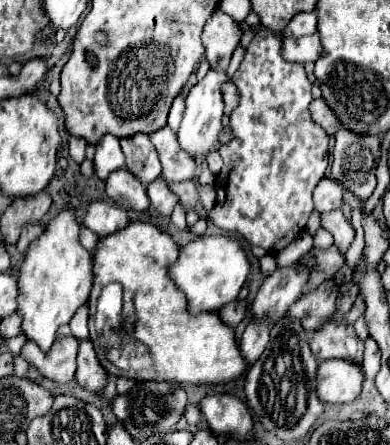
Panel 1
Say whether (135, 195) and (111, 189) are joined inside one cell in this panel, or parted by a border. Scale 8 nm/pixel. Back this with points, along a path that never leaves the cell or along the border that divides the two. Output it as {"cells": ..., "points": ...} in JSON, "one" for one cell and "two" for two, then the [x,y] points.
{"cells":"one","points":[[125,187]]}

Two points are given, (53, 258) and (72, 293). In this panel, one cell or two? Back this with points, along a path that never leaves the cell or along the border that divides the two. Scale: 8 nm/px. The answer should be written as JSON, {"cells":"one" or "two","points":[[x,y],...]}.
{"cells":"one","points":[[68,276]]}

